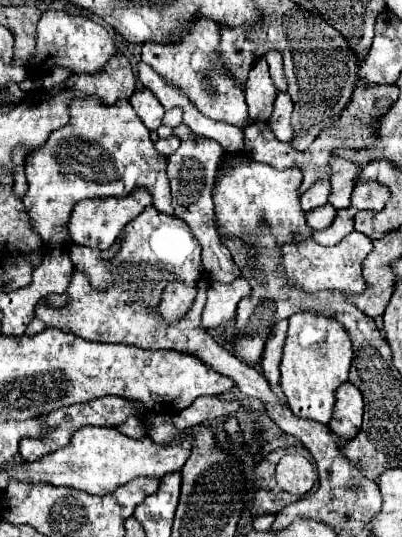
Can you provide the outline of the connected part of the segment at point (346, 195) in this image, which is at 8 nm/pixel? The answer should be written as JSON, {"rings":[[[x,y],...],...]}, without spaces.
{"rings":[[[331,157],[329,165],[331,165],[331,195],[329,195],[329,203],[335,209],[347,209],[349,199],[351,199],[351,191],[353,191],[353,183],[359,177],[361,167],[355,165],[349,159],[343,159],[343,157]]]}

